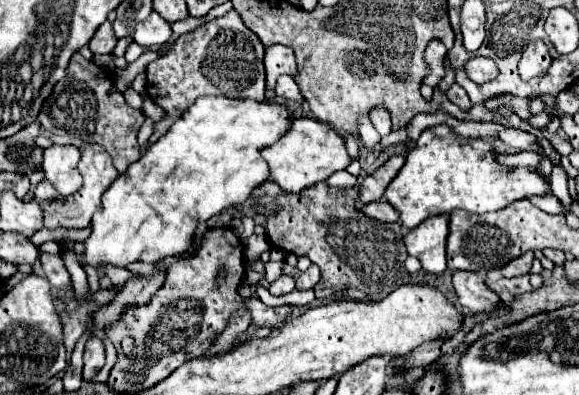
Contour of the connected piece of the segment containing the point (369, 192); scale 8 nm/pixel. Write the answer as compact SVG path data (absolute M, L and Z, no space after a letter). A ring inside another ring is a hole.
M393 155L387 163L383 163L375 173L367 175L359 187L359 201L371 203L383 197L385 187L391 183L391 179L399 173L399 169L405 163L405 155Z

